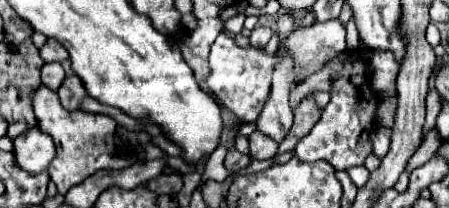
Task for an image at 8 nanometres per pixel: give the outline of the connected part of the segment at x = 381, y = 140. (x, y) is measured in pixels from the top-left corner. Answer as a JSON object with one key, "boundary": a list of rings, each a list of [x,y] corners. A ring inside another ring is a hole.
{"boundary":[[[375,128],[373,132],[373,154],[377,158],[383,158],[389,150],[389,138],[391,138],[391,130],[389,128]]]}

